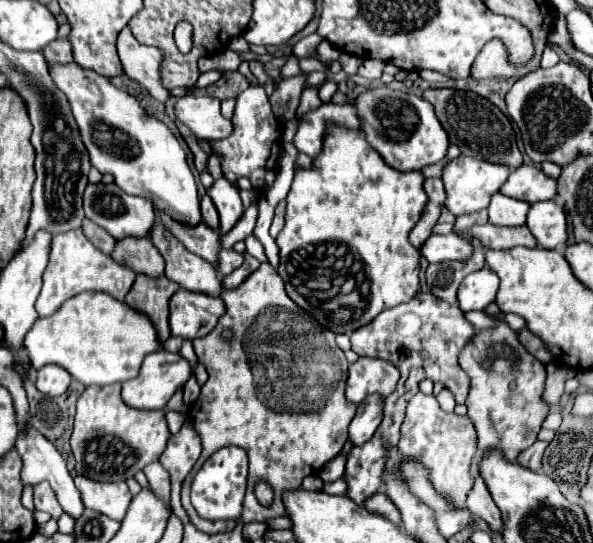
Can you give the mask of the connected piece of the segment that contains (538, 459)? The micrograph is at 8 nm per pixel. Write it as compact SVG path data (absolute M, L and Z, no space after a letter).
M536 441L534 445L530 445L528 449L524 449L518 457L516 457L516 463L532 469L532 471L538 471L540 465L542 465L542 455L544 455L544 449L548 447L546 441Z

